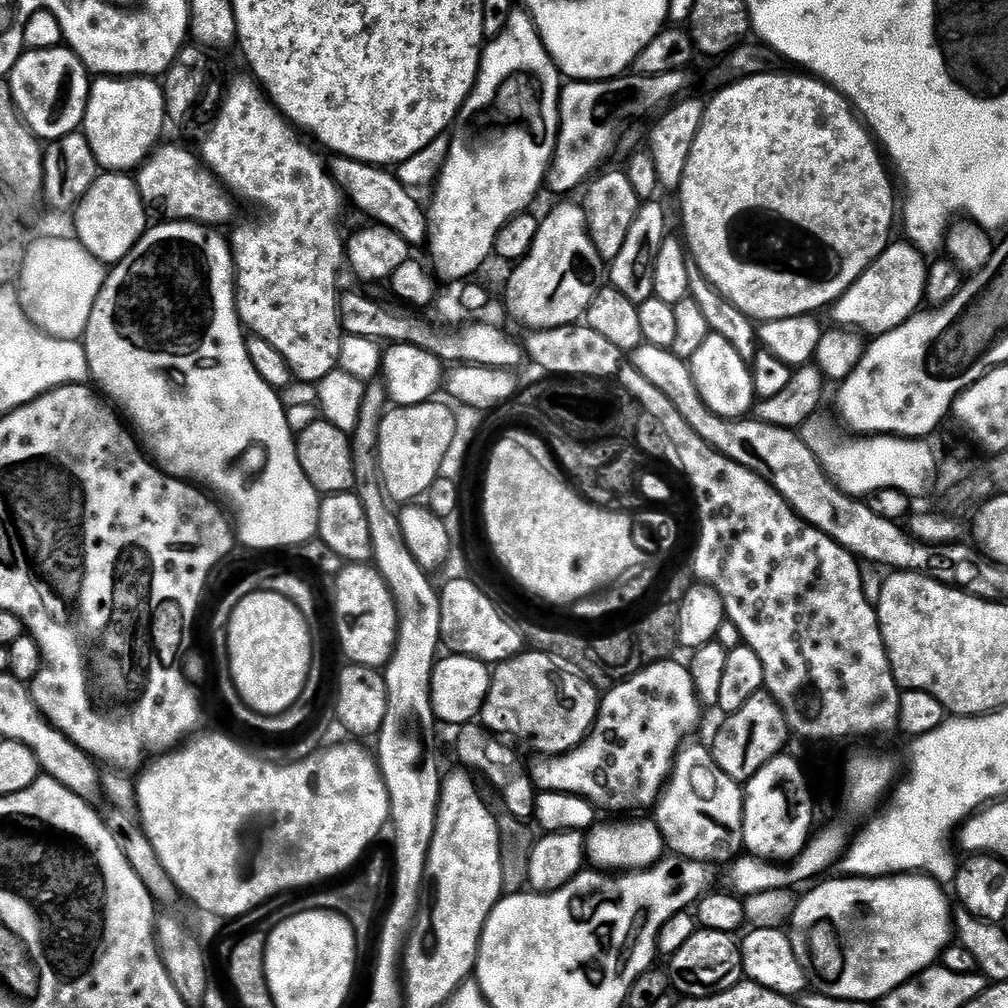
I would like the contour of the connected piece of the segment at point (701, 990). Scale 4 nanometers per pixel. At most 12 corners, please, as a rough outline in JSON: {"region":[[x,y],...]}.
{"region":[[700,928],[670,957],[684,998],[722,994],[745,979],[740,940]]}

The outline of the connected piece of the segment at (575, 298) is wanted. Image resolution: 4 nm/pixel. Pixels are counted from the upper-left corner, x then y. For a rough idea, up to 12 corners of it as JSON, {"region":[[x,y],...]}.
{"region":[[560,204],[508,280],[529,329],[583,321],[606,276],[588,214]]}

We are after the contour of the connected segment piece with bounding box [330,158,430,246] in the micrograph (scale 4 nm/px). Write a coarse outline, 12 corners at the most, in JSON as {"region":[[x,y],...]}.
{"region":[[336,158],[332,176],[381,228],[428,244],[425,205],[395,171]]}

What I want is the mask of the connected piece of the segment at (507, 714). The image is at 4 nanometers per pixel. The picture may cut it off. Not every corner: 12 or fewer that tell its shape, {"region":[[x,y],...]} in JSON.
{"region":[[549,652],[492,668],[479,723],[544,758],[572,752],[601,689]]}

